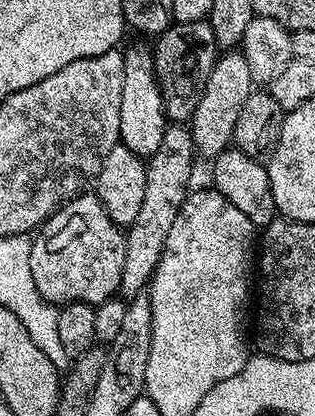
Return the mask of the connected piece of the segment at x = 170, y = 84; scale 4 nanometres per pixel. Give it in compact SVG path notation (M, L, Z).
M206 19L191 23L175 22L163 35L157 36L155 43L158 44L152 47L154 72L158 78L167 120L174 125L189 124L192 113L196 113L196 105L200 105L204 85L208 85L208 77L220 51L214 42L212 25Z

